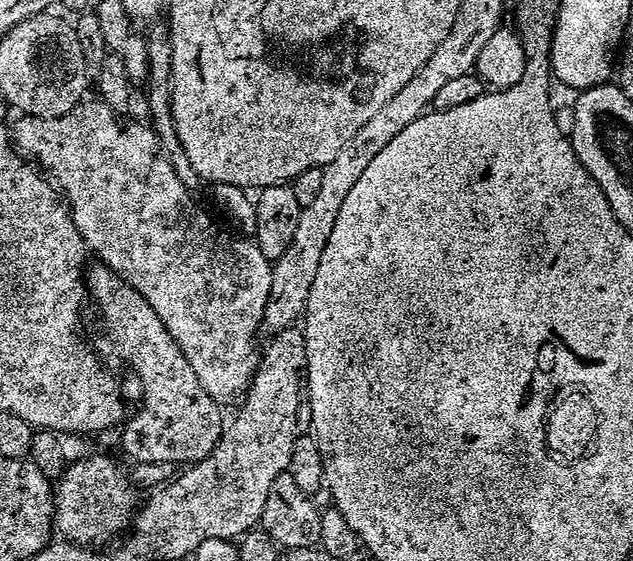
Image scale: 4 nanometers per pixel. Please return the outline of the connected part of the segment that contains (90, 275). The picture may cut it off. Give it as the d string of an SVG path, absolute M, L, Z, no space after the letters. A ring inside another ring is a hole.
M88 264L85 269L85 284L87 297L95 300L95 305L99 308L99 321L103 324L103 334L99 337L98 348L108 349L117 360L124 361L135 372L135 377L139 380L140 387L143 388L143 406L132 417L130 414L126 418L121 429L123 434L120 435L119 441L123 444L124 451L132 457L135 463L171 464L174 467L186 467L205 459L205 455L213 451L220 435L223 434L224 410L219 402L212 399L209 391L201 387L201 382L197 379L197 374L193 372L193 367L189 367L189 359L185 359L173 335L165 331L165 323L161 323L157 311L153 311L153 307L149 307L146 299L133 287L129 287L129 283L125 283L125 279L118 277L108 265Z

